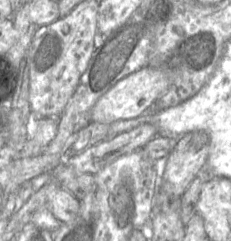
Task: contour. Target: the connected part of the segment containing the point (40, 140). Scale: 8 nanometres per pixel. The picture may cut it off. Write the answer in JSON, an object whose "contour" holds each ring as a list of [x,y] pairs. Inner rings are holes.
{"contour":[[[30,113],[27,120],[27,141],[20,156],[33,156],[43,149],[55,137],[58,128],[56,117],[35,116]]]}

